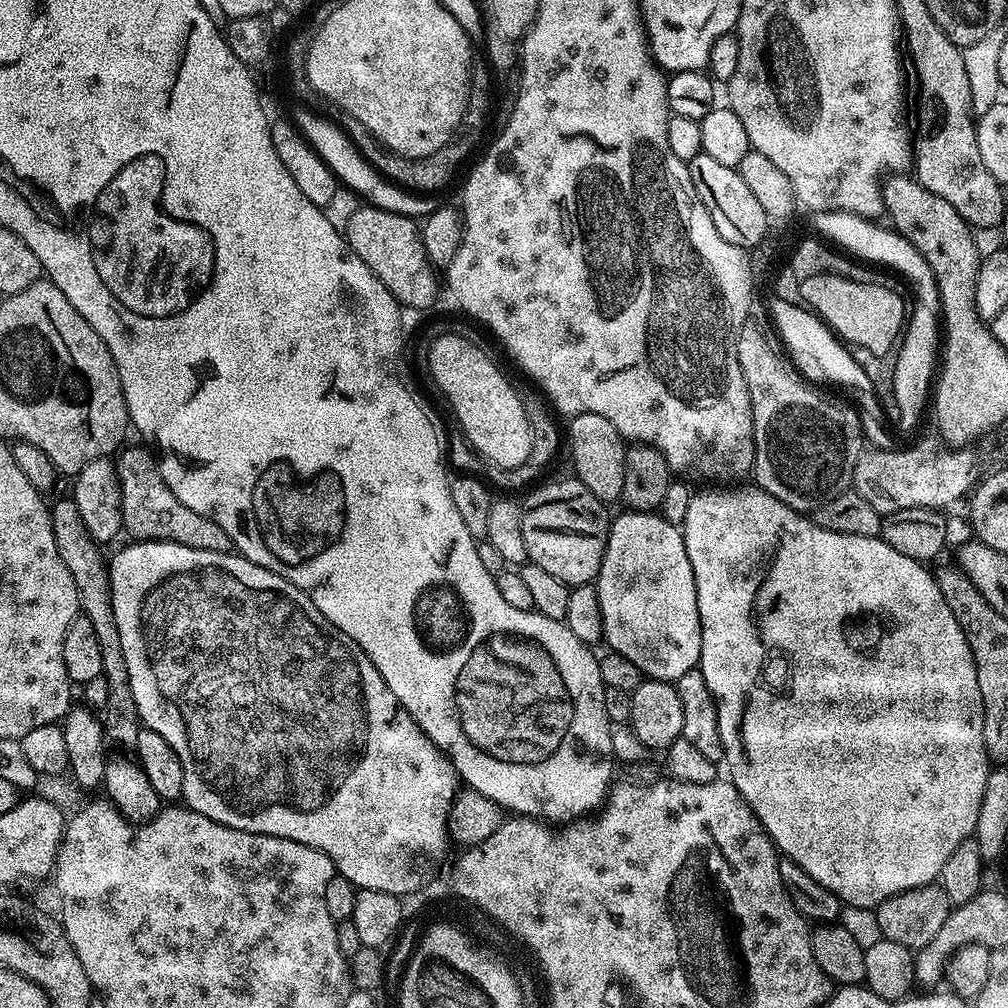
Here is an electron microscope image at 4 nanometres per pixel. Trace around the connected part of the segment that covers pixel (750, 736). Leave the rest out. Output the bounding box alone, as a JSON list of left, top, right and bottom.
[682,482,990,909]

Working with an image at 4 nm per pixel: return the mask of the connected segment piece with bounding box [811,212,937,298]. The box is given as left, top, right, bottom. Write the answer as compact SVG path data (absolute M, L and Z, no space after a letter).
M817 212L811 218L813 219L813 226L821 232L817 233L825 241L835 245L837 249L843 250L845 253L851 254L869 265L883 266L901 277L903 277L902 275L909 276L916 283L917 290L924 295L921 297L932 298L937 295L936 277L928 269L927 262L920 257L918 250L905 236L901 236L899 232L891 227L879 228L876 225L879 223L862 216L856 216L853 212Z

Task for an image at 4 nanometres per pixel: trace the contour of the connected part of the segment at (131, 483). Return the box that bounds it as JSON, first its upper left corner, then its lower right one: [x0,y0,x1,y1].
[114,447,232,552]

